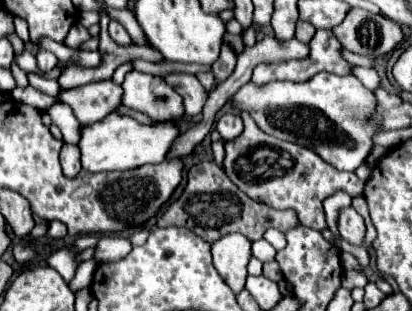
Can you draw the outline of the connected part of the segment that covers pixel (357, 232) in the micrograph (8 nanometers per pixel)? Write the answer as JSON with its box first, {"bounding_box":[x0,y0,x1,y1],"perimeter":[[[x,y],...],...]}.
{"bounding_box":[338,206,366,244],"perimeter":[[[352,206],[340,210],[340,214],[338,214],[338,232],[350,244],[362,244],[364,232],[366,232],[364,220]]]}

